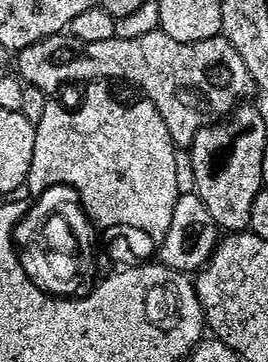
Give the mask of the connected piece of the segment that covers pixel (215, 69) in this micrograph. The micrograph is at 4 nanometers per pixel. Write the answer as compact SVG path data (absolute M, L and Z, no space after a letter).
M161 30L150 31L144 37L131 39L112 38L108 41L87 43L75 55L67 59L58 59L57 38L41 39L24 50L17 52L18 70L16 75L23 84L34 86L38 91L54 91L58 83L82 83L89 85L95 81L106 79L123 79L134 87L143 91L145 102L150 103L160 117L164 117L164 125L168 125L168 133L172 137L175 148L189 148L202 127L209 127L216 117L225 117L239 106L240 101L249 91L252 91L252 80L240 53L236 53L234 46L225 35L219 33L208 37L204 41L181 43L172 41L172 37L162 34Z

